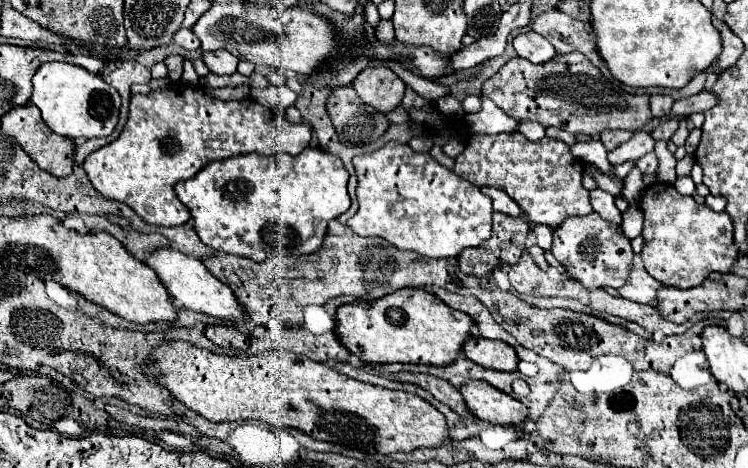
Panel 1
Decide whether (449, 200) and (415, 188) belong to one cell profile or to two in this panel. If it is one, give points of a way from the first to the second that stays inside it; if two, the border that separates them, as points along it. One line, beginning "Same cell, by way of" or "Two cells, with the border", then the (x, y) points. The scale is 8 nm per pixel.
Same cell, by way of (428, 200)

